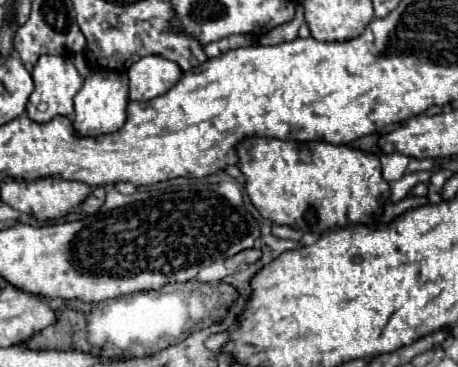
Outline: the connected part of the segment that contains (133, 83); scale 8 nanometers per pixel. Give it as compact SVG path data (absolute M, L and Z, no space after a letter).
M158 55L142 57L128 69L128 87L130 101L150 101L164 95L178 79L182 71L174 61L162 59Z

